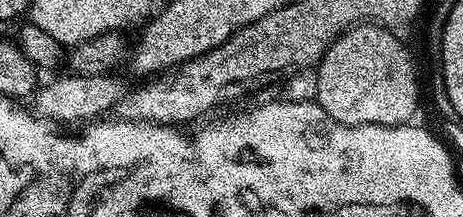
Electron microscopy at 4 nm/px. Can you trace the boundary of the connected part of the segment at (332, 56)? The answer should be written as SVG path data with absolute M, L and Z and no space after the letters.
M370 22L356 24L337 38L317 65L314 99L336 124L406 124L419 108L419 76L400 37Z

